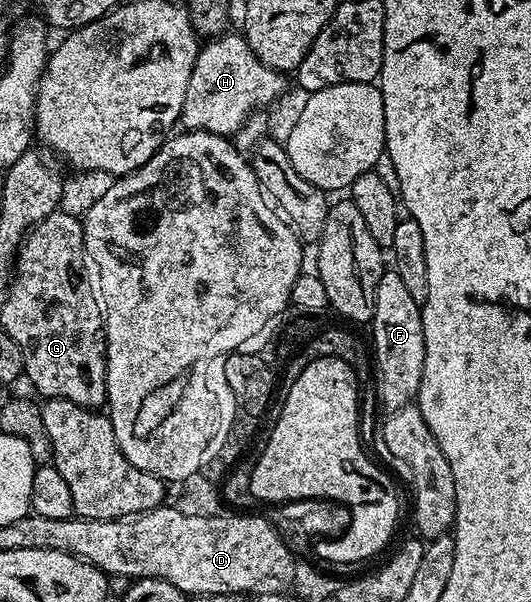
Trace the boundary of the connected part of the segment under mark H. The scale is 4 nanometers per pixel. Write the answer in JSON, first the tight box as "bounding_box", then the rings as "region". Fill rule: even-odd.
{"bounding_box":[180,32,286,136],"region":[[[226,32],[206,41],[198,49],[197,59],[191,72],[191,80],[187,84],[187,96],[183,100],[180,125],[185,130],[206,130],[211,134],[233,136],[241,129],[251,114],[262,108],[269,108],[269,105],[284,92],[285,78],[286,75],[282,71],[267,68],[254,56],[244,36],[240,33]]]}

